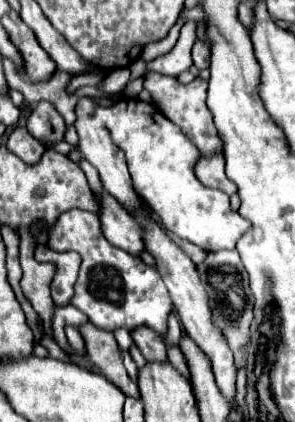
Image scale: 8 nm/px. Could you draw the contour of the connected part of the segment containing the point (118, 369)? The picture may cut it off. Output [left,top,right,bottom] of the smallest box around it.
[81,324,139,398]

